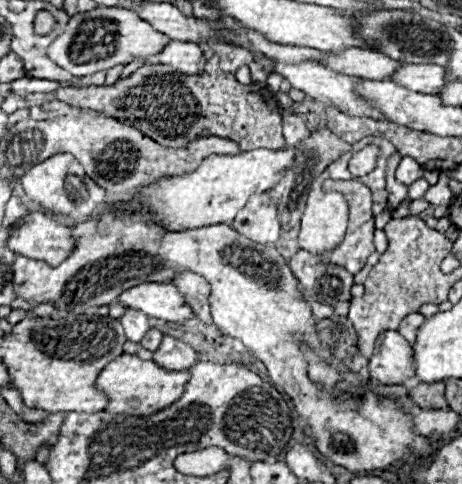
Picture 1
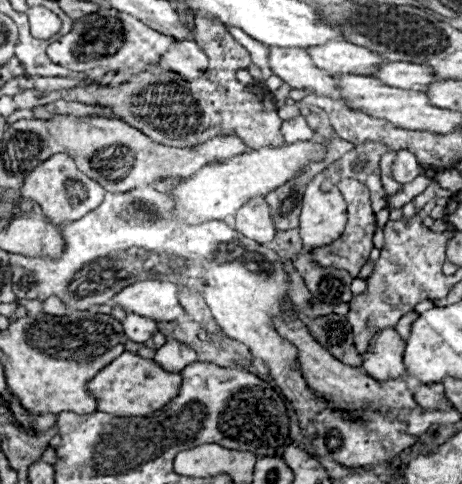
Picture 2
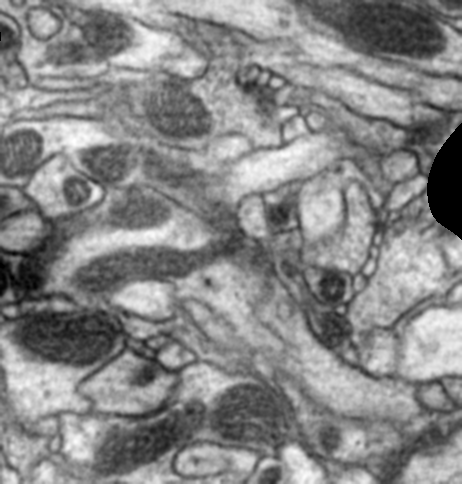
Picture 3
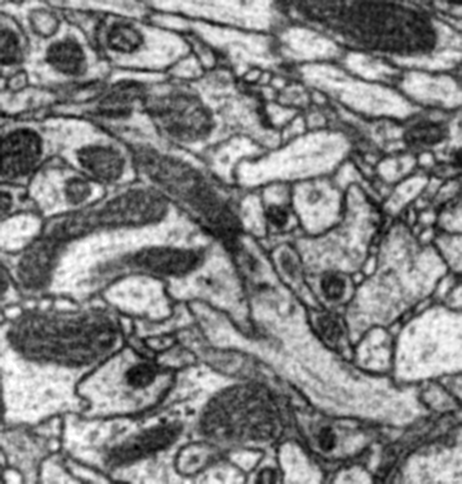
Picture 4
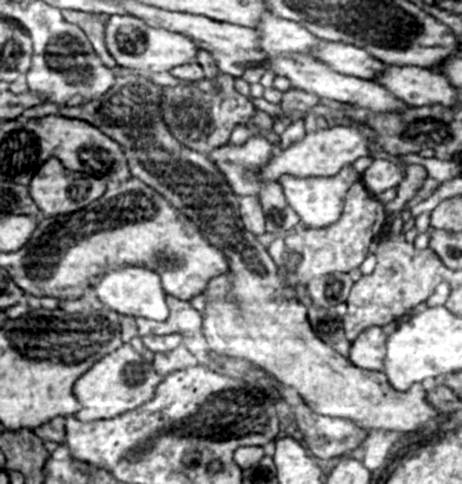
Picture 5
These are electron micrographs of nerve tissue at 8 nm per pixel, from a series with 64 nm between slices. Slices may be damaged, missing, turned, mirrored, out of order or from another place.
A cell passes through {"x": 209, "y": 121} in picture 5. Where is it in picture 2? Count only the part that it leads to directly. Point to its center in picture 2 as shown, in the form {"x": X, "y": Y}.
{"x": 175, "y": 112}

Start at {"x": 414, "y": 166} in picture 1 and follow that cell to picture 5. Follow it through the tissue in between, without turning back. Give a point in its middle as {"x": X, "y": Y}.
{"x": 383, "y": 175}

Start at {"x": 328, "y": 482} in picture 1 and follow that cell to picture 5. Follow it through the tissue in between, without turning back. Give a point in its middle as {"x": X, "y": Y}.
{"x": 300, "y": 478}

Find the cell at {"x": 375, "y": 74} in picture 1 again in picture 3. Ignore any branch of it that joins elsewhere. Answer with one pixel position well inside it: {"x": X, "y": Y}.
{"x": 315, "y": 49}

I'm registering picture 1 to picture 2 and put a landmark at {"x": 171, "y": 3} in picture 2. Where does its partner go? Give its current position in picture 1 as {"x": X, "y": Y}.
{"x": 171, "y": 3}

